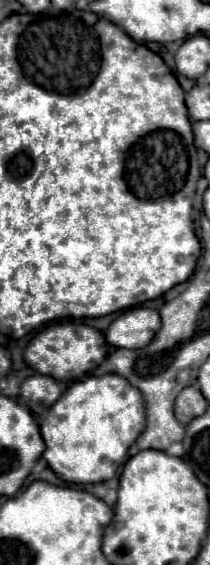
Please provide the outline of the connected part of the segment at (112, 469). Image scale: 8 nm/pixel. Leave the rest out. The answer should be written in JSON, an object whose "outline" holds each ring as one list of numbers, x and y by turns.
{"outline":[[114,373,102,377,90,375,84,381,72,383,66,389,66,393,58,399,58,403,50,407,48,417,40,425,40,433,46,443,42,457,46,459,50,469,68,483,104,483,116,475,120,465,124,465,124,461,128,459,130,445,138,439,144,427,146,427,146,409,142,393,136,387,132,387,130,383,126,383,126,379]]}

